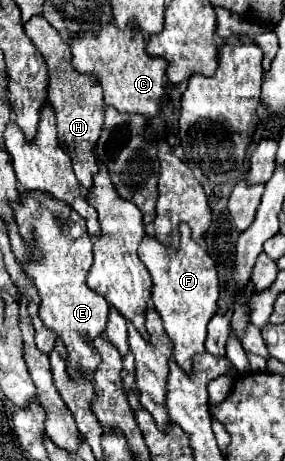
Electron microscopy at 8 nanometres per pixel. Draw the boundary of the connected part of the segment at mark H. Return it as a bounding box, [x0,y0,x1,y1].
[24,17,106,191]

